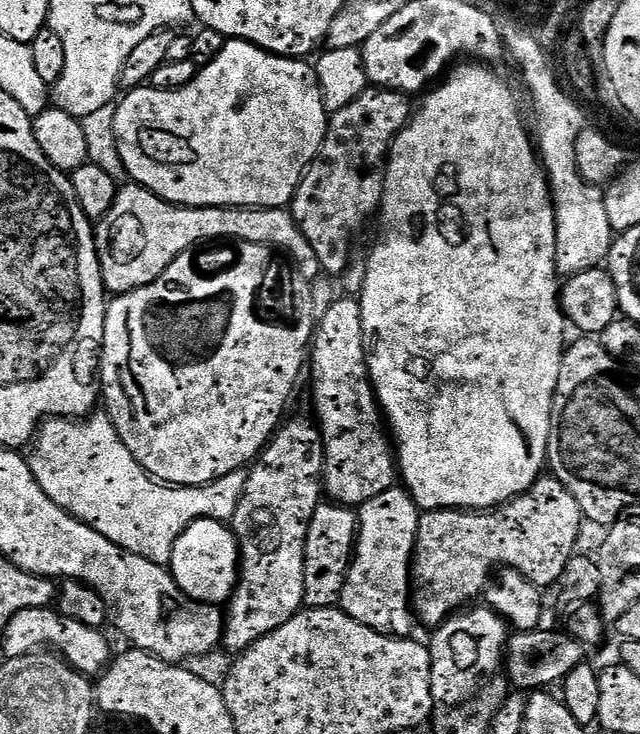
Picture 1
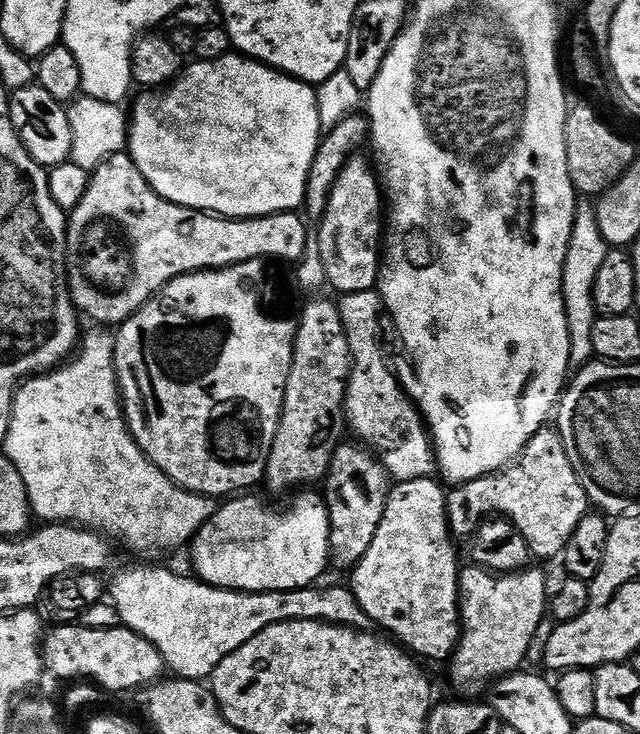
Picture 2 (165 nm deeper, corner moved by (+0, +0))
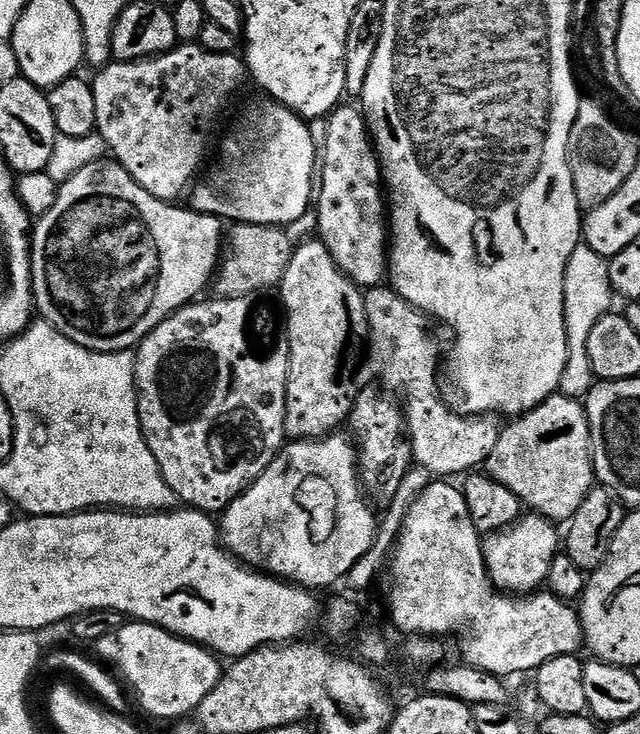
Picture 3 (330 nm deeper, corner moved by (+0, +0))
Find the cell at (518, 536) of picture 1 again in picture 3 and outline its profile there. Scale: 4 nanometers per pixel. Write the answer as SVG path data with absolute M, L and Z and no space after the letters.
M557 394L543 400L534 410L530 410L524 413L523 416L515 417L511 422L505 423L500 429L498 442L494 442L494 450L490 450L486 472L487 475L494 478L494 482L502 482L502 486L506 486L506 490L514 490L514 494L518 494L521 505L525 509L531 510L535 515L545 516L547 520L553 522L567 522L571 520L574 514L578 514L578 506L582 506L582 502L586 502L586 494L592 492L594 481L596 480L596 472L592 469L592 435L590 434L588 415L586 414L583 403L569 396Z

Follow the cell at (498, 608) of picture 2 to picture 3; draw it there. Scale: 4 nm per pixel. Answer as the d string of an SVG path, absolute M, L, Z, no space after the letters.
M524 514L506 530L487 533L482 543L492 587L505 594L531 594L543 589L554 558L562 552L562 532L556 528L545 516Z

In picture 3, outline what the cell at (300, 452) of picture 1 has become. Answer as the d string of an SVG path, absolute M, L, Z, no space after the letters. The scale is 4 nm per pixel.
M319 238L308 240L305 244L297 243L295 245L290 266L286 266L284 279L278 285L279 299L282 301L282 307L286 313L288 321L288 345L290 346L290 358L288 359L288 385L286 386L286 414L284 415L284 431L289 441L294 440L320 440L323 436L331 436L337 431L339 424L347 425L349 423L352 407L356 401L358 383L356 384L356 375L360 372L360 355L364 352L364 336L369 335L368 319L364 309L364 292L362 288L355 283L342 269L336 264L331 256L330 250Z

